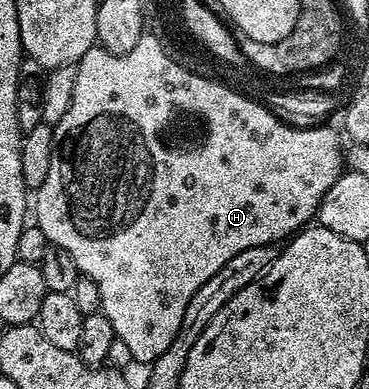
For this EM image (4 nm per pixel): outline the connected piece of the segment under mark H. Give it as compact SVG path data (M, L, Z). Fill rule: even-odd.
M154 32L143 33L140 41L136 44L136 48L132 48L132 52L127 54L113 54L105 50L103 46L95 44L88 52L84 52L84 56L76 64L76 84L72 93L71 104L64 116L58 123L54 124L54 147L52 148L52 165L48 167L48 176L44 180L44 184L36 192L38 203L33 203L32 214L36 217L36 225L44 232L47 243L51 246L59 246L64 248L64 252L68 252L68 256L72 256L72 260L76 260L76 268L79 275L83 279L90 279L95 282L100 294L100 313L108 316L108 320L112 320L112 328L114 336L120 340L124 340L124 344L128 344L128 349L132 352L134 362L140 364L151 364L156 361L157 357L162 352L167 351L168 346L176 340L176 334L180 331L180 324L183 323L184 312L187 311L188 302L195 295L196 290L206 283L220 268L224 268L224 264L228 264L228 260L232 260L232 256L236 256L239 252L244 252L247 248L260 248L261 246L272 246L282 244L291 236L303 229L317 215L318 206L322 202L322 197L328 192L328 188L332 188L332 184L336 184L336 180L344 173L344 146L342 150L342 142L338 139L338 134L329 124L317 124L309 126L306 129L298 129L295 126L290 126L282 122L281 119L275 117L272 110L262 102L253 102L247 98L245 93L240 93L238 96L229 94L222 89L222 80L218 84L212 84L208 78L204 76L192 76L186 74L185 69L180 70L178 66L174 66L176 60L164 52L163 39L160 40L154 35Z

